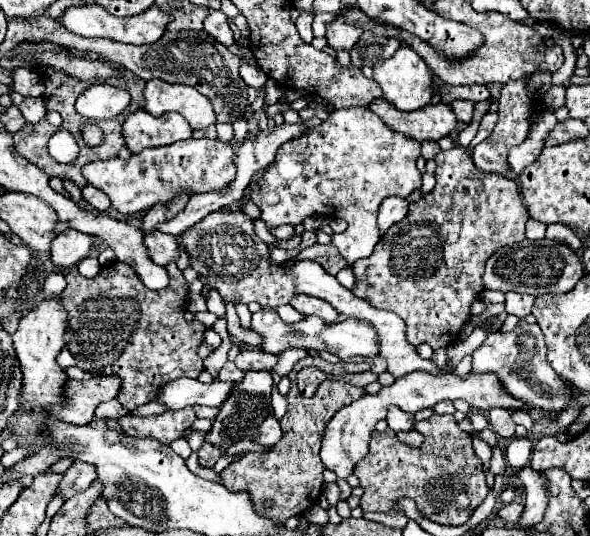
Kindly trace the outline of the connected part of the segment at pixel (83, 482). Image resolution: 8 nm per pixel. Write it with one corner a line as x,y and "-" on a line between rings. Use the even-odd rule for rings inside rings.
73,463
65,473
63,479
55,491
55,495
63,497
63,501
71,499
77,493
83,493
95,479
95,469
91,469
91,465
83,465
83,463

